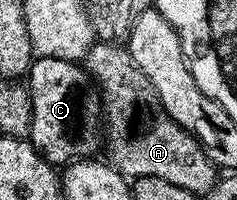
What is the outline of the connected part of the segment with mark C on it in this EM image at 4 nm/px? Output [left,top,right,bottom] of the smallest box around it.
[27,57,103,164]

